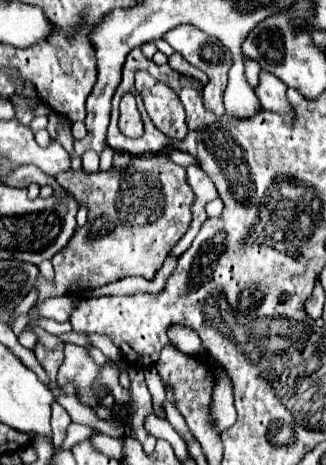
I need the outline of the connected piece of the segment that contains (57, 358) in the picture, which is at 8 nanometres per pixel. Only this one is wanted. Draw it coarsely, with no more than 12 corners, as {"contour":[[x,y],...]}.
{"contour":[[41,341],[33,347],[39,365],[57,383],[57,371],[63,363],[65,343],[47,349]]}

